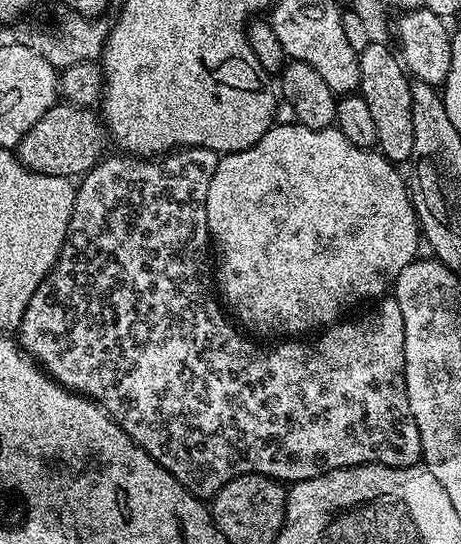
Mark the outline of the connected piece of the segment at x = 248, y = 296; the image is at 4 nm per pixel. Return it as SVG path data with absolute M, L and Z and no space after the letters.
M300 122L290 125L275 125L266 131L264 137L260 137L260 141L256 141L256 145L252 145L247 151L232 151L223 154L216 165L216 173L212 173L212 181L208 185L206 216L208 217L211 240L216 244L217 254L218 251L222 254L220 295L229 314L243 328L246 326L247 332L255 331L255 333L250 332L255 336L306 337L311 333L321 332L332 323L339 322L349 312L346 311L349 307L357 305L358 299L377 301L383 298L393 288L396 277L400 277L400 269L404 269L409 263L414 262L419 254L418 215L414 211L413 201L408 198L404 179L398 176L398 171L399 168L389 159L385 159L381 151L352 145L352 141L348 141L348 137L344 137L344 133L340 133L337 126L308 129Z

